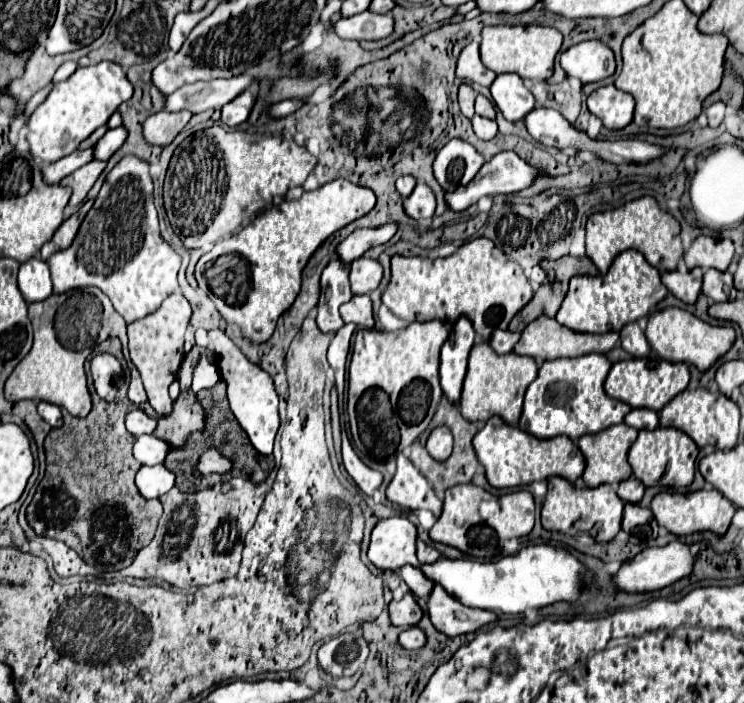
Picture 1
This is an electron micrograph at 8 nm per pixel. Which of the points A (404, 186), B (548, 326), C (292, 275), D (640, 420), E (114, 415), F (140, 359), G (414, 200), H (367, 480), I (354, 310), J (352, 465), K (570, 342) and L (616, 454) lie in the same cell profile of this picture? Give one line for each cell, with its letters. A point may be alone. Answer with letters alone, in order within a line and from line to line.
A
B K
C
D
E
F
G
H J
I
L

